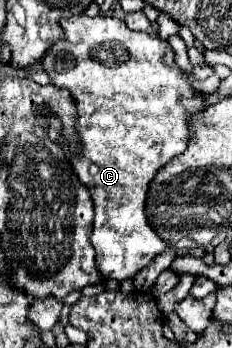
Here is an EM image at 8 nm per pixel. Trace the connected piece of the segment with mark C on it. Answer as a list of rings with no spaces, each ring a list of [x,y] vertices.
[[[109,16],[61,18],[61,26],[65,28],[67,38],[45,54],[43,68],[51,76],[51,84],[69,88],[77,100],[77,130],[83,150],[81,154],[71,156],[71,164],[79,180],[87,186],[95,206],[91,244],[97,252],[97,268],[107,280],[125,280],[167,250],[167,242],[153,234],[153,228],[145,218],[145,194],[149,192],[153,174],[189,146],[189,122],[205,110],[205,96],[191,86],[187,80],[189,74],[177,66],[169,42],[149,32],[129,30],[123,20]]]

